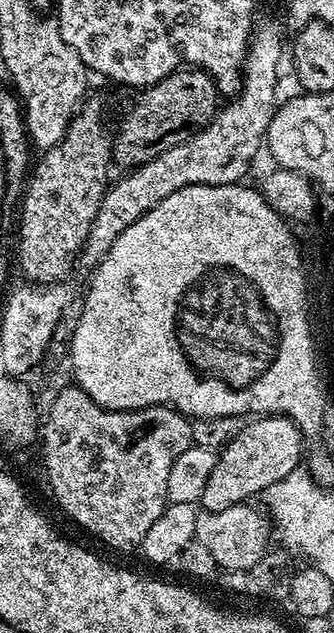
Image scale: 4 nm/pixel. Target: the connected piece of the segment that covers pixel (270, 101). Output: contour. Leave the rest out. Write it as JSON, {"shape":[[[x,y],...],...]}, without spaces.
{"shape":[[[267,21],[252,32],[251,45],[247,48],[247,62],[242,67],[243,86],[234,98],[216,112],[215,118],[205,128],[177,147],[169,147],[152,161],[136,165],[119,182],[112,184],[103,194],[103,202],[87,243],[83,246],[81,265],[94,270],[103,256],[113,247],[115,240],[137,219],[141,219],[161,199],[169,199],[177,191],[190,185],[234,185],[244,180],[251,160],[264,148],[269,119],[273,119],[279,105],[277,83],[281,76],[279,64],[285,61],[282,24]]]}

